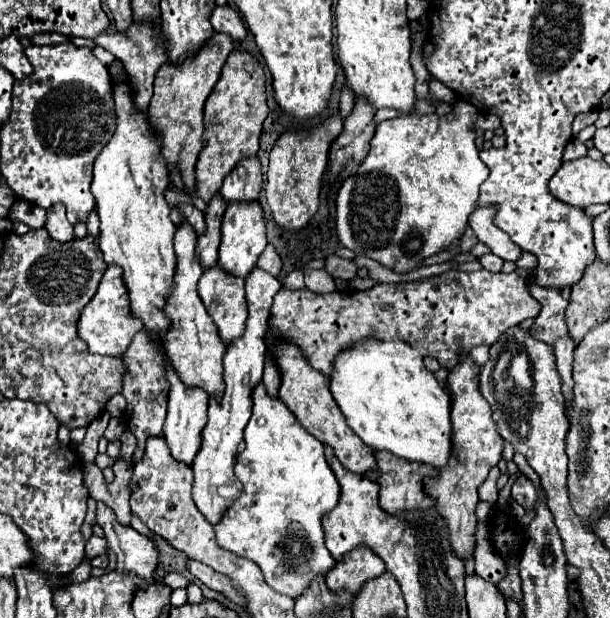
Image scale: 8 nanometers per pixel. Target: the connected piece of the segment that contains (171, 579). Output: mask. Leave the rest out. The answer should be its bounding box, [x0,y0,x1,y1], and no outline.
[164,573,190,589]

